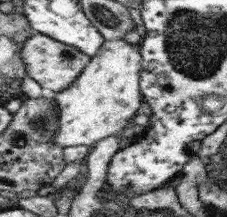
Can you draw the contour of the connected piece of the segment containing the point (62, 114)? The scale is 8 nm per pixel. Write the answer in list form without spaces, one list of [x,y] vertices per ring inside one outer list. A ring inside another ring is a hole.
[[[124,40],[105,41],[102,53],[92,59],[78,80],[69,89],[55,93],[59,120],[53,143],[61,147],[94,146],[107,137],[118,138],[147,105],[140,86],[142,71],[138,45]]]

